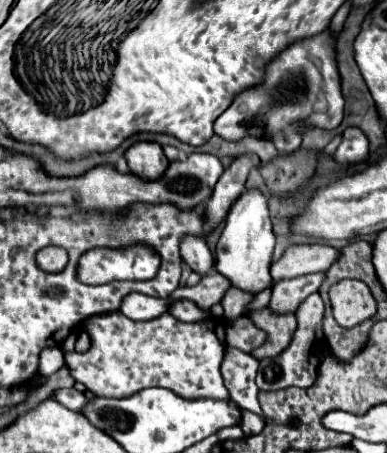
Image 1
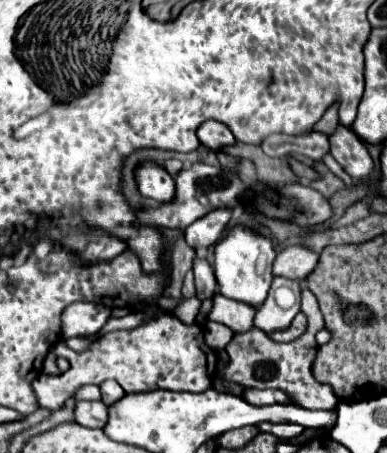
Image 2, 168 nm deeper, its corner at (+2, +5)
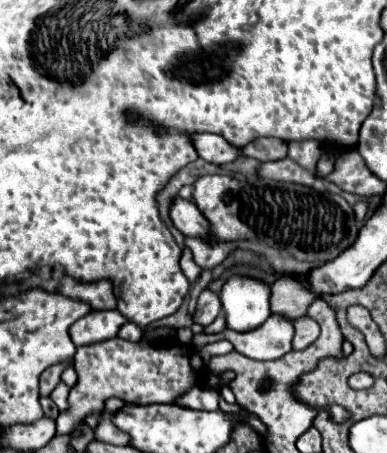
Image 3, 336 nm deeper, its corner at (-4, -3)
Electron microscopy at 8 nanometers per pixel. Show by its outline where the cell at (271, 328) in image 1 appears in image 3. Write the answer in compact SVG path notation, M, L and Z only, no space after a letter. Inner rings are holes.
M308 316L296 320L294 330L296 330L294 332L294 340L292 340L292 348L294 350L308 348L320 336L320 326L312 318L308 318Z

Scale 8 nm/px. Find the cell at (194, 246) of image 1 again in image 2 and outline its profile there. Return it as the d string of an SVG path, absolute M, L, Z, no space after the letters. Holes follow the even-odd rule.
M194 258L194 278L196 278L196 296L200 300L208 298L214 294L216 290L216 278L214 278L214 270L208 264L208 260L204 258Z

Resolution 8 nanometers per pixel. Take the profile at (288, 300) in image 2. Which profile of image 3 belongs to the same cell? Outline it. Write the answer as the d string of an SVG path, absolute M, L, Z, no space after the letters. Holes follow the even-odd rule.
M270 316L260 328L252 332L232 332L222 330L218 334L196 334L193 337L195 346L204 346L226 338L234 344L234 350L252 360L278 360L292 350L294 326L284 316Z

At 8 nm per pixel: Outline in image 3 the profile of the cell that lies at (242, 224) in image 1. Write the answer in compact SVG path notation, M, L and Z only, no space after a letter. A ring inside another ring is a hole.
M232 276L222 292L222 314L226 328L234 332L248 332L266 322L270 316L270 288L256 278Z

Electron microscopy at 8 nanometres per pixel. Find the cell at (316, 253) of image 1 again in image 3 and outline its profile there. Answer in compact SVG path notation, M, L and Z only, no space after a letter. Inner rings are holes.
M280 276L272 284L272 314L288 318L290 322L296 322L300 316L306 316L308 304L312 304L312 294L292 276Z

